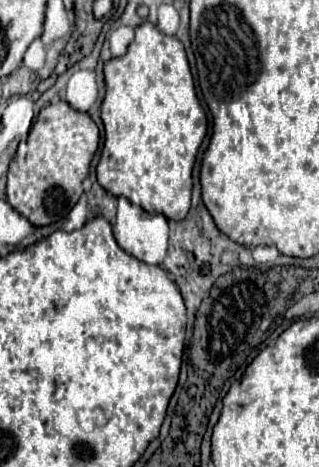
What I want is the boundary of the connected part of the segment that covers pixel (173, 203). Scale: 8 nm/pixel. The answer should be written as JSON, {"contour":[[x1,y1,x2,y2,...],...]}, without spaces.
{"contour":[[142,22,136,28,136,38,128,46,128,52,106,62,104,86,106,94,100,106,100,118,104,122,106,140,96,168,98,184,110,194,124,196,132,204,142,206,150,214,182,220,190,208,192,166,208,130,208,120,196,98,194,80,182,42,176,36,162,34,154,24]]}

